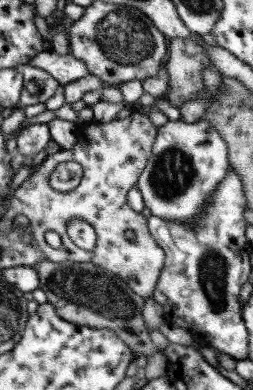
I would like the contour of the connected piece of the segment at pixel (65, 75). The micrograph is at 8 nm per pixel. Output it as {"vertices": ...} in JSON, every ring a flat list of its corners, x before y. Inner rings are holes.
{"vertices":[[51,49,41,51,31,58,28,64,45,70,55,77,62,86,91,73,85,62,80,61,70,53,61,55]]}

